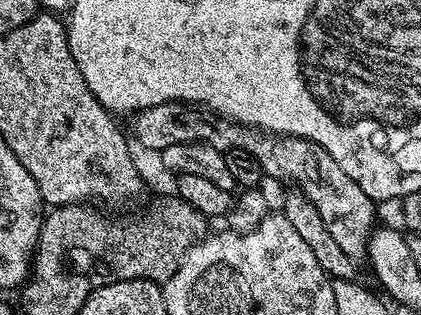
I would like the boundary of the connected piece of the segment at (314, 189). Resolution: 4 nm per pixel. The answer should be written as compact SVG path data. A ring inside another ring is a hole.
M167 102L135 111L130 121L134 142L136 137L135 145L145 146L153 152L159 152L171 145L195 142L205 143L221 152L231 149L250 152L250 156L258 160L267 177L277 178L285 184L293 182L293 187L303 191L310 204L322 216L327 231L334 236L335 243L345 254L357 264L365 261L368 236L377 225L373 195L368 194L363 186L359 186L356 179L350 177L340 163L334 160L334 156L330 156L330 152L326 152L318 144L307 142L305 138L277 136L254 126L241 126L240 123L222 118L207 108L182 102Z

